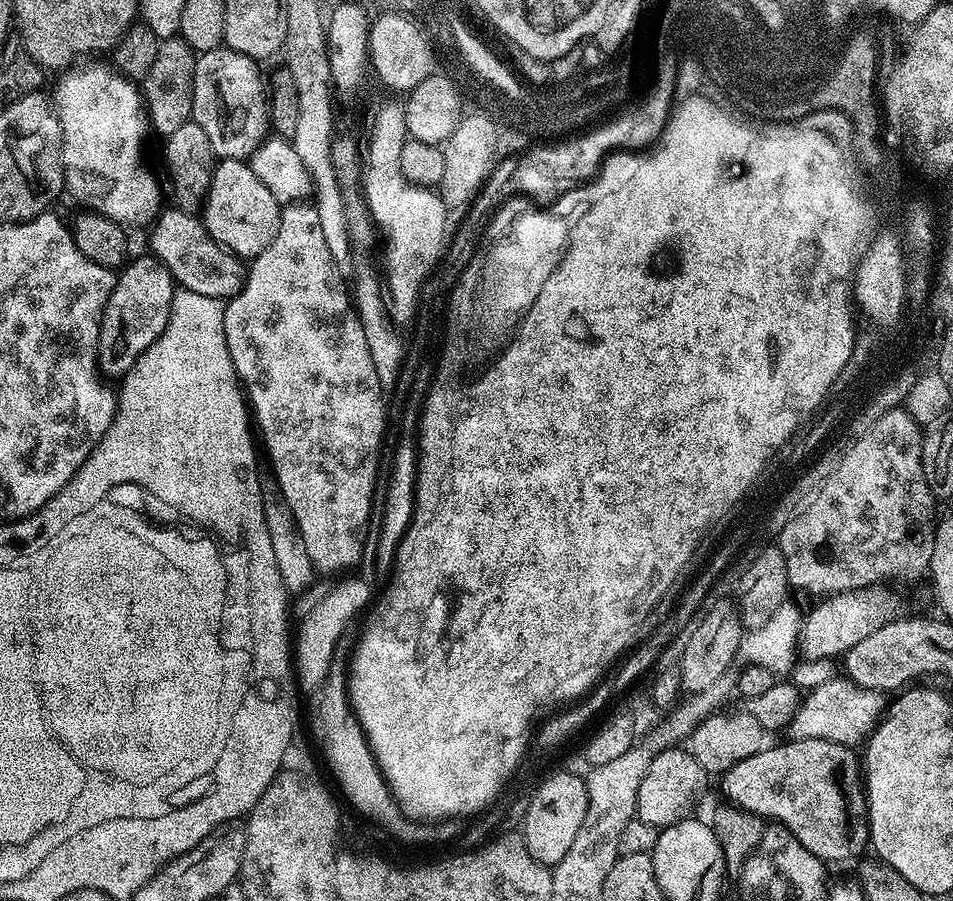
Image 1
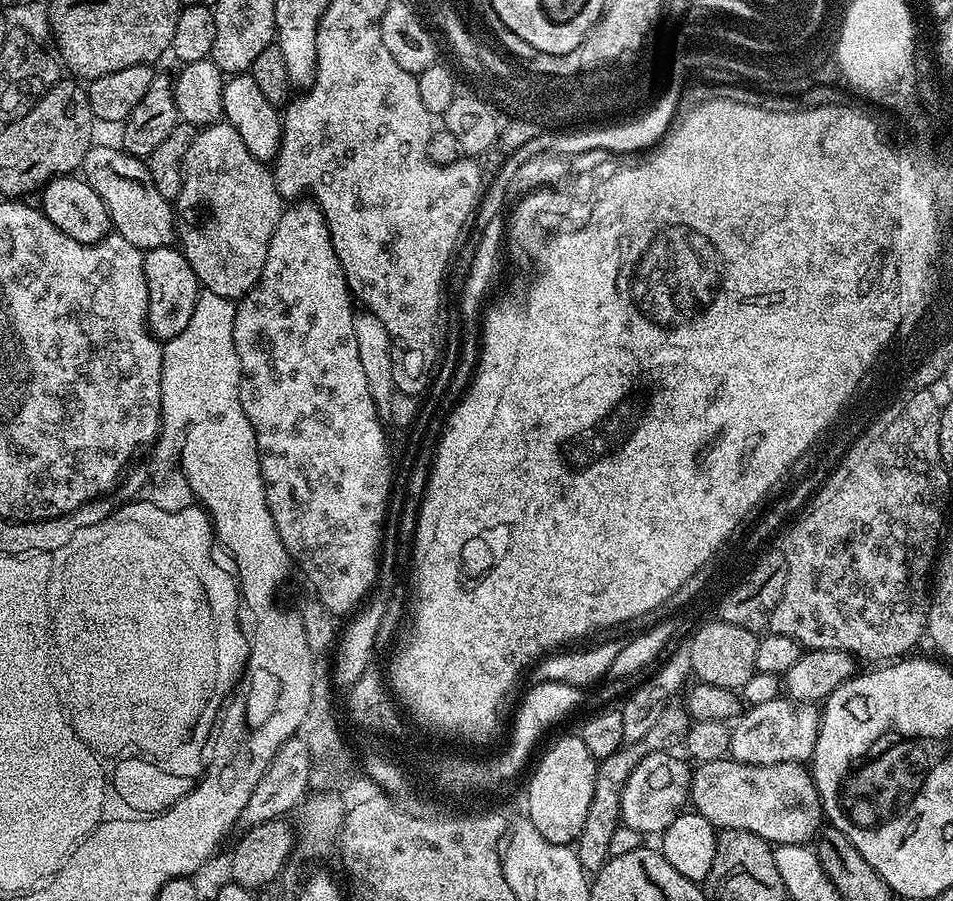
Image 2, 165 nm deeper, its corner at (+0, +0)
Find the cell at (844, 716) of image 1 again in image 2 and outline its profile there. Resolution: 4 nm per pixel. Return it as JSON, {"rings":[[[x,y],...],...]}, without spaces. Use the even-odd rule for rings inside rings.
{"rings":[[[778,698],[763,706],[748,708],[731,725],[732,737],[728,751],[731,759],[750,766],[774,766],[782,762],[799,764],[811,757],[818,730],[820,708],[815,703],[801,704],[795,700]]]}

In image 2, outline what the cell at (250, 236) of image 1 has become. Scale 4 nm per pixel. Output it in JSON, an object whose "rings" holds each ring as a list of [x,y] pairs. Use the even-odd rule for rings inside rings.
{"rings":[[[227,122],[201,127],[184,155],[184,177],[174,201],[178,244],[200,281],[201,289],[236,302],[256,287],[262,266],[266,266],[270,238],[278,226],[281,211],[282,197],[271,167],[246,150],[246,142],[238,138],[238,130]]]}

